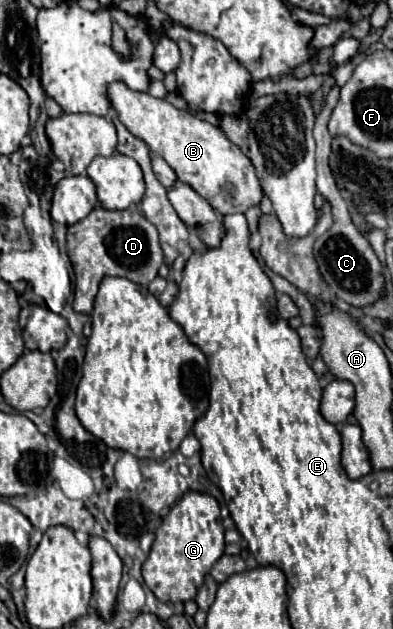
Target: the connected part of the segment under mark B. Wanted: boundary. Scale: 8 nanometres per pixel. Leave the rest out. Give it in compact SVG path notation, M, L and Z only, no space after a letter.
M124 83L110 85L108 97L126 129L140 137L152 153L164 157L178 179L198 189L198 193L206 197L216 213L246 213L250 207L260 205L264 193L254 175L254 167L242 149L222 133L222 129L204 119L198 119L188 111L176 109L166 99L156 99L150 93L132 91Z

